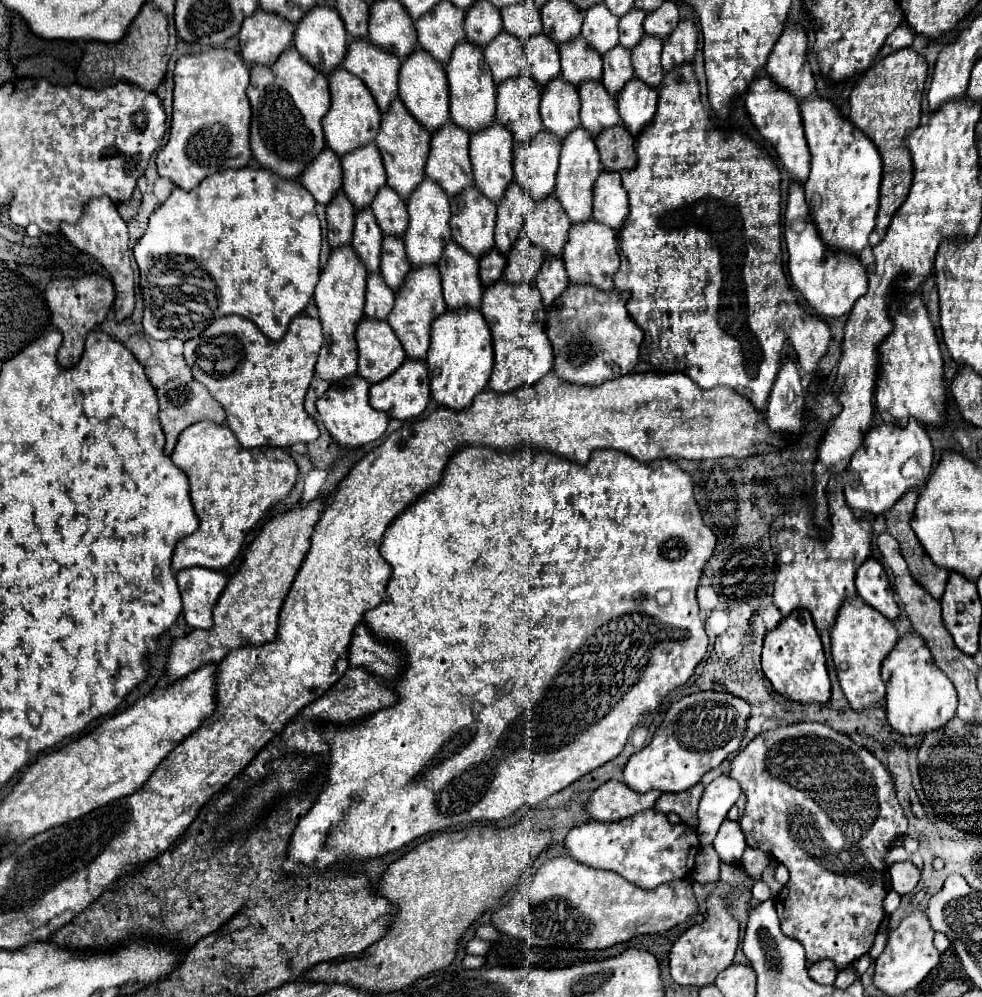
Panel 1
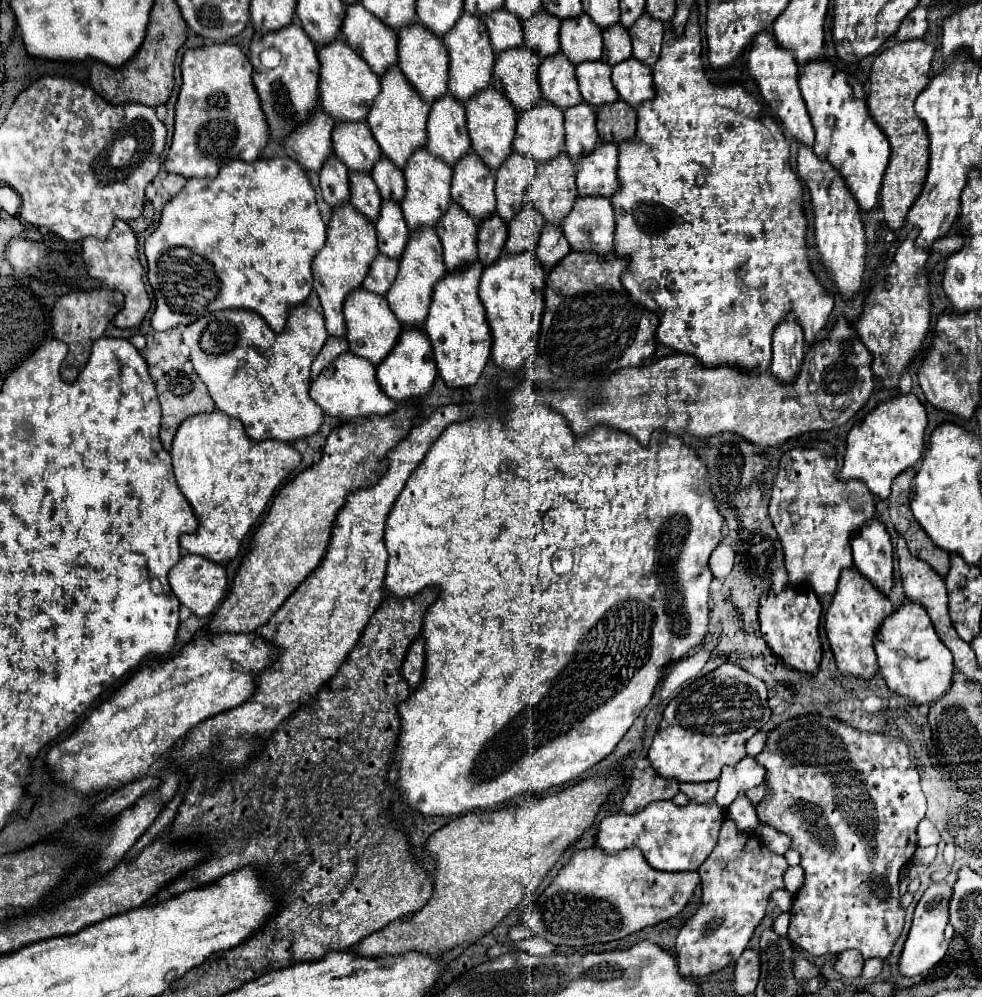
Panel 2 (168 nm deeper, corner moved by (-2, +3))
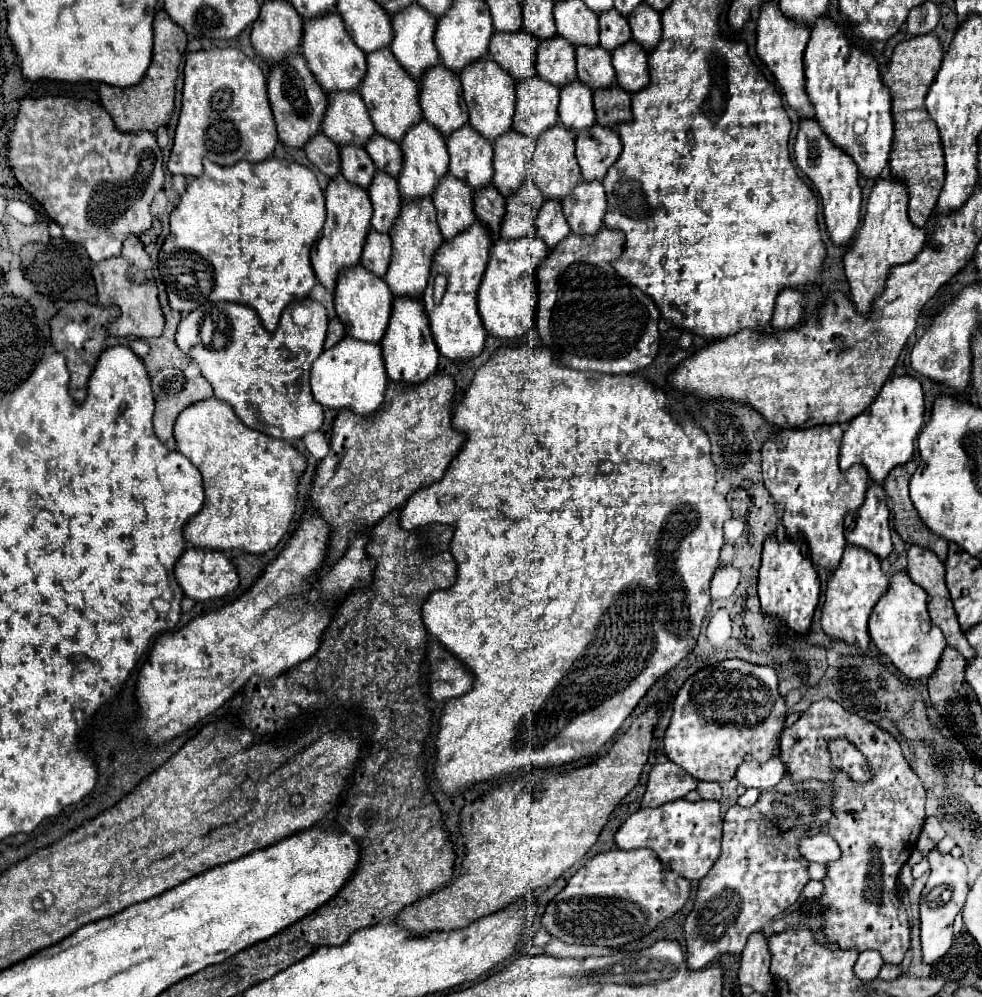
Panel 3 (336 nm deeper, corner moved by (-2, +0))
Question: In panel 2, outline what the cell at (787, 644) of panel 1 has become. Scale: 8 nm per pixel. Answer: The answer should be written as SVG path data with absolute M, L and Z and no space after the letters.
M783 589L779 595L763 595L759 607L759 623L761 635L767 647L773 651L777 661L781 661L787 669L799 671L803 675L815 675L821 665L821 641L819 641L819 621L821 621L821 605L811 589Z

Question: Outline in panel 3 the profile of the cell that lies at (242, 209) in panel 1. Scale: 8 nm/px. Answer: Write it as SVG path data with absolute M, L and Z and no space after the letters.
M281 158L237 162L233 166L219 166L205 160L205 172L189 182L179 206L171 214L171 234L159 254L159 272L165 280L171 308L187 314L203 304L203 296L211 302L239 302L255 308L263 326L273 332L283 308L291 300L307 298L315 284L309 254L323 224L323 192L317 176L307 166Z

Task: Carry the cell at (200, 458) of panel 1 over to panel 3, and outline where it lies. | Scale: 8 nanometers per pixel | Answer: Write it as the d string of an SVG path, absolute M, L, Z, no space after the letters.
M217 398L201 400L199 404L185 408L175 422L175 440L177 450L187 456L203 474L205 486L205 504L201 512L189 520L189 526L185 526L185 540L195 548L211 548L223 552L231 552L233 548L241 548L245 552L267 552L275 548L295 516L299 478L305 472L307 458L289 442L247 428L235 416L233 408Z

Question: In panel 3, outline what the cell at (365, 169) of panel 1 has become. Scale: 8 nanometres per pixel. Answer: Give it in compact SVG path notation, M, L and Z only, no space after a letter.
M337 92L337 96L329 96L329 108L325 110L321 130L339 146L365 146L375 132L359 92Z

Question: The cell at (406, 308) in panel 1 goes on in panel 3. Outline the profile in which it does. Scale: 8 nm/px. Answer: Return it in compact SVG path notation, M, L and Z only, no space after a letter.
M417 200L417 204L401 202L401 212L397 214L397 222L393 224L391 240L393 240L393 254L389 270L385 274L385 282L389 284L395 296L419 296L429 280L433 252L443 242L433 202L431 200Z

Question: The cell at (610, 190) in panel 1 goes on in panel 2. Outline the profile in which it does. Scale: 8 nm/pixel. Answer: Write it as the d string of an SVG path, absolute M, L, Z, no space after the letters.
M599 145L577 163L579 197L607 197L619 191L617 145Z

